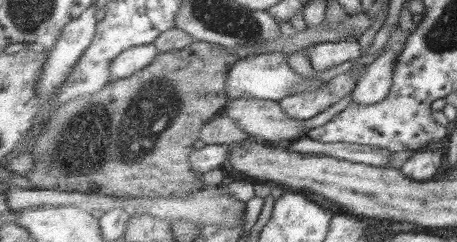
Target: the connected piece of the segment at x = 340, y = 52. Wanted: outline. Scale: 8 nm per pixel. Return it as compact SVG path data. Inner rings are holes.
M345 39L342 42L322 42L304 49L316 70L330 69L340 64L353 62L364 54L359 39Z

